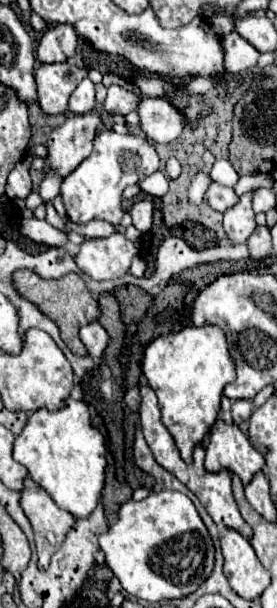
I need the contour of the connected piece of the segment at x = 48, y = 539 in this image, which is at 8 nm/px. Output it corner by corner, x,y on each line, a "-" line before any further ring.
30,477
24,479
20,507
24,509
28,521
34,529
34,541
38,551
38,569
46,569
50,557
62,545
68,529
74,523
72,513
60,509
52,497
36,485

